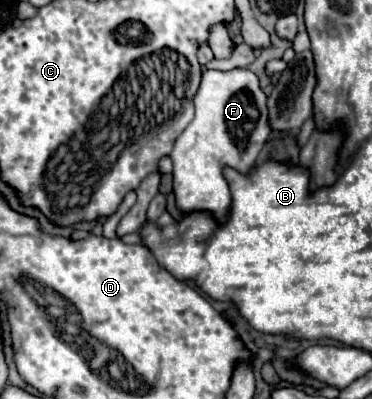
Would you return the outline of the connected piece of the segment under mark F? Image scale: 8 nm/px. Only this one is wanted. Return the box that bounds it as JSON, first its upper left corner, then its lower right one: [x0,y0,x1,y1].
[170,68,270,216]

